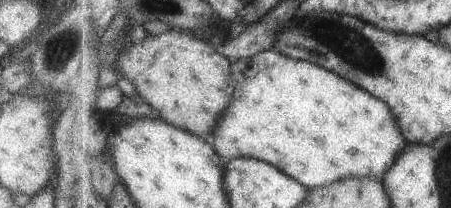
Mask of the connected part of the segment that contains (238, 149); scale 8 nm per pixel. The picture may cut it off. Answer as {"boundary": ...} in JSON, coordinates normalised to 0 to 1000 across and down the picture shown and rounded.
{"boundary":[[[608,226],[514,303],[512,346],[519,404],[525,404],[519,486],[466,673],[499,769],[568,760],[616,798],[676,894],[716,894],[756,856],[823,856],[827,817],[831,846],[854,846],[889,721],[898,716],[902,683],[867,510],[743,341],[643,274]]]}

